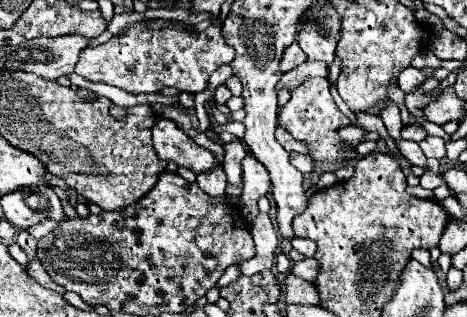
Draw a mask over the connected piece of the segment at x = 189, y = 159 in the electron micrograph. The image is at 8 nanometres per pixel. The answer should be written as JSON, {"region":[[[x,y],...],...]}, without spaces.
{"region":[[[158,117],[156,127],[152,129],[152,143],[156,155],[164,161],[174,161],[176,165],[190,167],[194,173],[210,171],[218,165],[218,159],[196,145],[174,121]]]}

